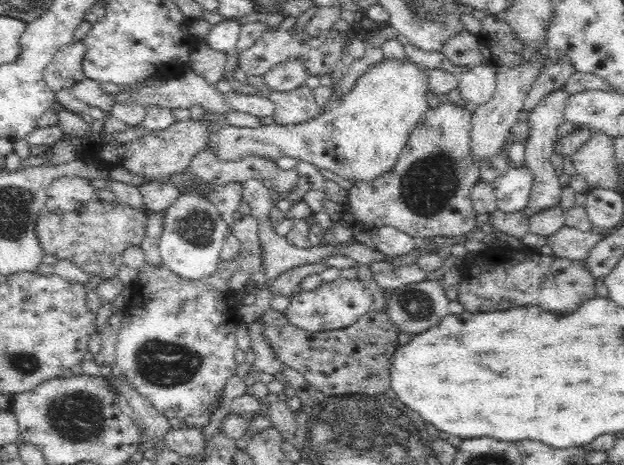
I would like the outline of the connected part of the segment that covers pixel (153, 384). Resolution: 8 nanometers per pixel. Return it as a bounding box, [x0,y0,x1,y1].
[115,215,264,428]

